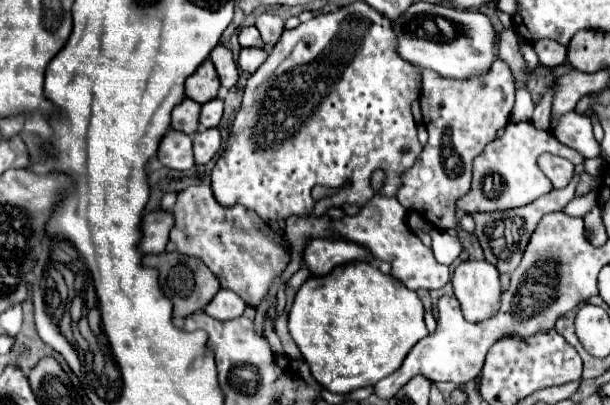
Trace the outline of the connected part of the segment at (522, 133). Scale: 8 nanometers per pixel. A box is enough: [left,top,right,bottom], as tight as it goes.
[455,122,583,212]

